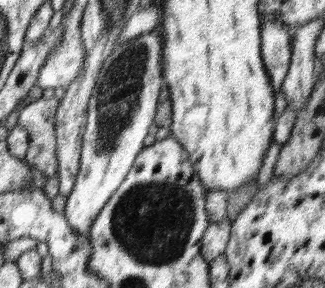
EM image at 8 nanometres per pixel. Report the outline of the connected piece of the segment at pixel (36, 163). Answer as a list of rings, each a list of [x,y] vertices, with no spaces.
[[[58,97],[38,99],[24,107],[18,116],[17,125],[28,131],[29,147],[25,161],[49,177],[57,174],[58,161],[55,135],[55,112]]]

